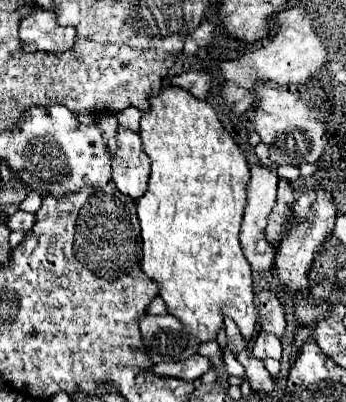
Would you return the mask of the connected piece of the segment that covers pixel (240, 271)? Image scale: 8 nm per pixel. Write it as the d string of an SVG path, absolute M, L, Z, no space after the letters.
M165 87L159 95L149 97L149 109L141 115L141 141L143 141L143 149L147 153L147 157L151 159L151 175L149 175L149 187L145 191L143 197L139 197L139 201L135 201L137 205L137 215L141 221L141 239L143 239L143 261L141 261L141 269L157 283L161 283L159 289L159 297L163 297L163 301L167 303L167 309L171 315L175 315L183 325L185 331L199 337L199 341L209 341L217 337L217 331L223 327L223 315L229 315L241 335L249 341L251 335L255 333L255 325L257 325L257 313L253 307L253 279L251 279L251 265L245 259L243 251L241 251L241 243L239 243L239 229L241 229L241 219L243 219L243 207L245 207L245 187L249 183L249 163L245 159L245 153L239 149L239 145L235 143L235 139L229 135L229 131L223 127L223 123L219 121L215 109L207 103L207 101L199 101L197 97L193 97L191 93L187 93L187 89L181 87Z

